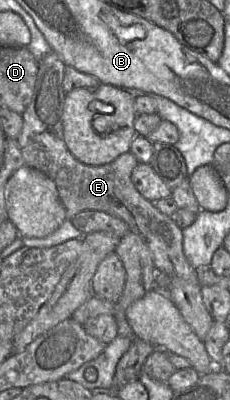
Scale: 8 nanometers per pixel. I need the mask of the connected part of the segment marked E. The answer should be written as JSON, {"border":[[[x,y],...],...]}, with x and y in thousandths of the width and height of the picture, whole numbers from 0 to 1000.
{"border":[[[222,128],[161,160],[148,230],[96,283],[100,315],[70,345],[109,415],[187,430],[239,455],[291,548],[357,528],[422,525],[535,550],[570,578],[609,588],[652,623],[687,678],[683,723],[743,745],[804,803],[883,853],[930,800],[883,755],[852,670],[804,643],[791,573],[739,540],[630,498],[574,458],[574,430],[604,403],[565,378],[448,413],[378,413],[322,393],[278,350],[283,158],[243,130]]]}

